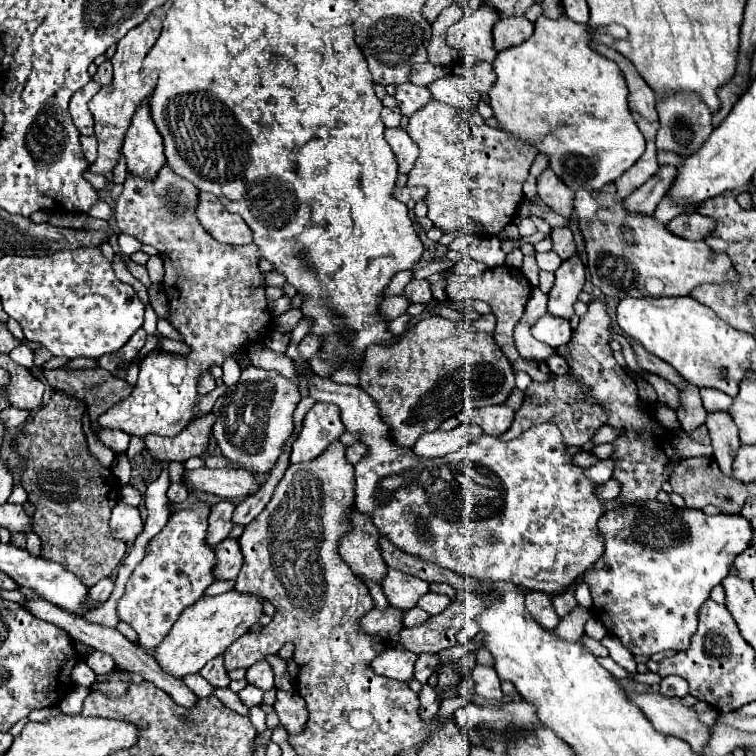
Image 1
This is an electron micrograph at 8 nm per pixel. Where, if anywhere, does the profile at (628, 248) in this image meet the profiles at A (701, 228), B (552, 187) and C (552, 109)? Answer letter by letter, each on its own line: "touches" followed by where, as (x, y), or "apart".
A: touches (680, 236)
B: touches (572, 202)
C: touches (593, 190)

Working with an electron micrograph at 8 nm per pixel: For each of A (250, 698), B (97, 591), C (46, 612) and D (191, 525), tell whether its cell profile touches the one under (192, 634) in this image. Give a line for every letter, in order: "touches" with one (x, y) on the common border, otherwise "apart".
A: apart
B: apart
C: touches (164, 670)
D: touches (176, 620)

